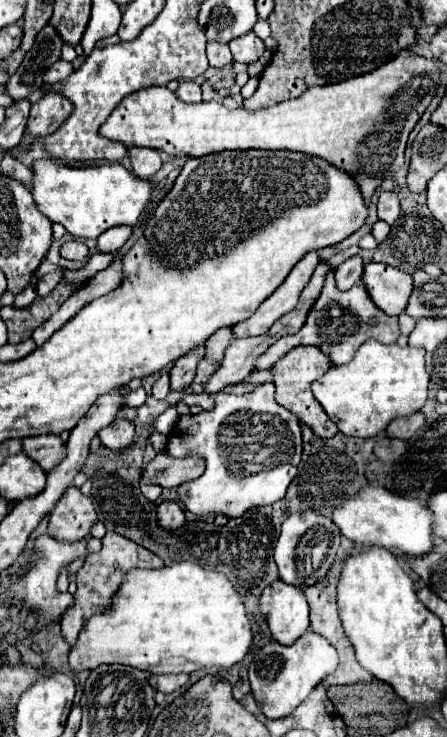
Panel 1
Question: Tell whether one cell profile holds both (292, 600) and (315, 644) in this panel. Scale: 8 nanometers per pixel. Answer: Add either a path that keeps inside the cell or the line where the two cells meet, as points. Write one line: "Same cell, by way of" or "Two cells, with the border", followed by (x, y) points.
Two cells, with the border (273, 641), (290, 645), (309, 629)

